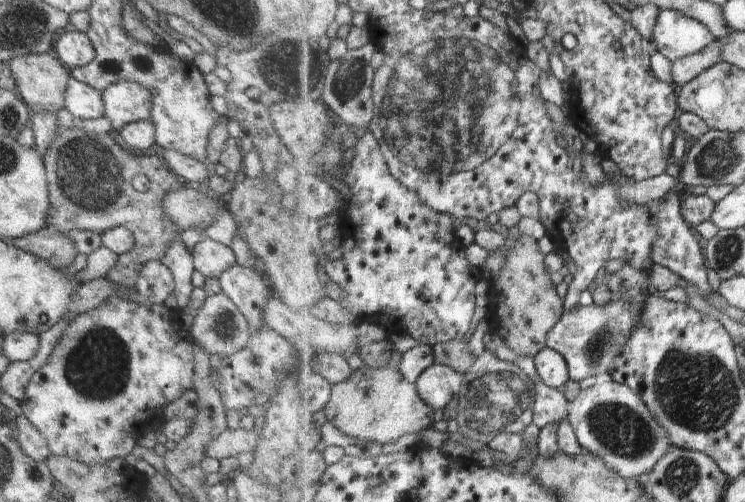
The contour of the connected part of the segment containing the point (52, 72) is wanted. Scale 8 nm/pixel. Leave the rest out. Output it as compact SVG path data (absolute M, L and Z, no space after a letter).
M44 53L16 57L6 64L14 74L19 96L28 105L30 112L46 111L57 114L60 109L64 110L64 95L71 75L62 67L59 59L53 58L49 53Z

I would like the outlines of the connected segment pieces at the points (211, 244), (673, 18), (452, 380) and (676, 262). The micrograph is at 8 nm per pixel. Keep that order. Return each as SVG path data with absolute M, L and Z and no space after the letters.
M210 238L197 243L192 252L193 265L204 278L219 278L221 273L236 264L235 254L230 247Z
M661 9L654 29L654 51L660 52L672 60L672 62L676 62L682 57L704 50L704 47L710 46L716 39L718 38L713 33L713 30L710 30L702 21L696 20L676 9Z
M434 363L418 379L417 385L424 400L434 409L446 408L464 388L464 375L451 366Z
M678 191L669 192L664 198L664 202L661 204L661 213L657 214L657 228L660 230L661 237L653 242L654 262L678 273L686 281L697 285L706 294L715 292L710 286L710 280L708 280L709 265L702 252L705 242L685 219Z

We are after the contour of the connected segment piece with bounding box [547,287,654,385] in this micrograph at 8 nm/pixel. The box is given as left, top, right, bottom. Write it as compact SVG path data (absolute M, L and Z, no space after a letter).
M634 287L627 293L613 292L608 304L594 303L590 307L580 304L571 311L566 310L560 322L553 326L547 343L548 347L561 352L566 357L572 383L577 385L588 376L596 376L600 379L611 377L612 365L629 345L641 321L645 303L653 290L652 287L644 291L640 287Z

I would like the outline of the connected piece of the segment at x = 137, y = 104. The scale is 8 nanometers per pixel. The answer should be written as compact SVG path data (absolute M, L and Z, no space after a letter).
M120 81L111 84L106 90L102 91L104 101L105 117L112 122L113 133L116 138L119 130L128 123L139 120L149 119L153 102L151 101L151 92L140 86L137 82Z

